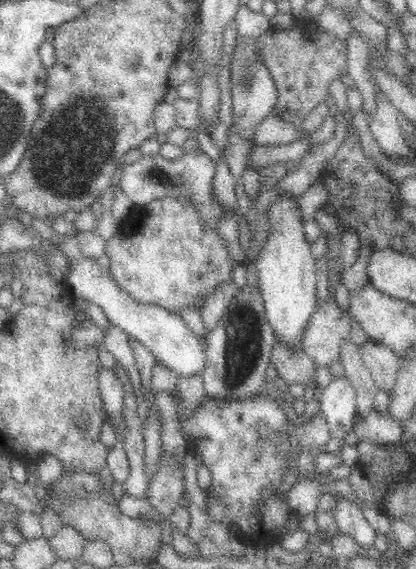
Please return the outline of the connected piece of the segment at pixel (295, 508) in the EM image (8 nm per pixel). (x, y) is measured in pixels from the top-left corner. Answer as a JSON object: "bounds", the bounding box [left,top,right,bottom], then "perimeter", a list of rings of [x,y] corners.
{"bounds":[287,473,330,520],"perimeter":[[[327,473],[320,474],[323,476],[322,486],[318,486],[310,479],[299,480],[287,493],[288,509],[299,520],[314,513],[317,510],[318,498],[322,493],[326,493],[326,485],[330,481],[326,478]]]}

